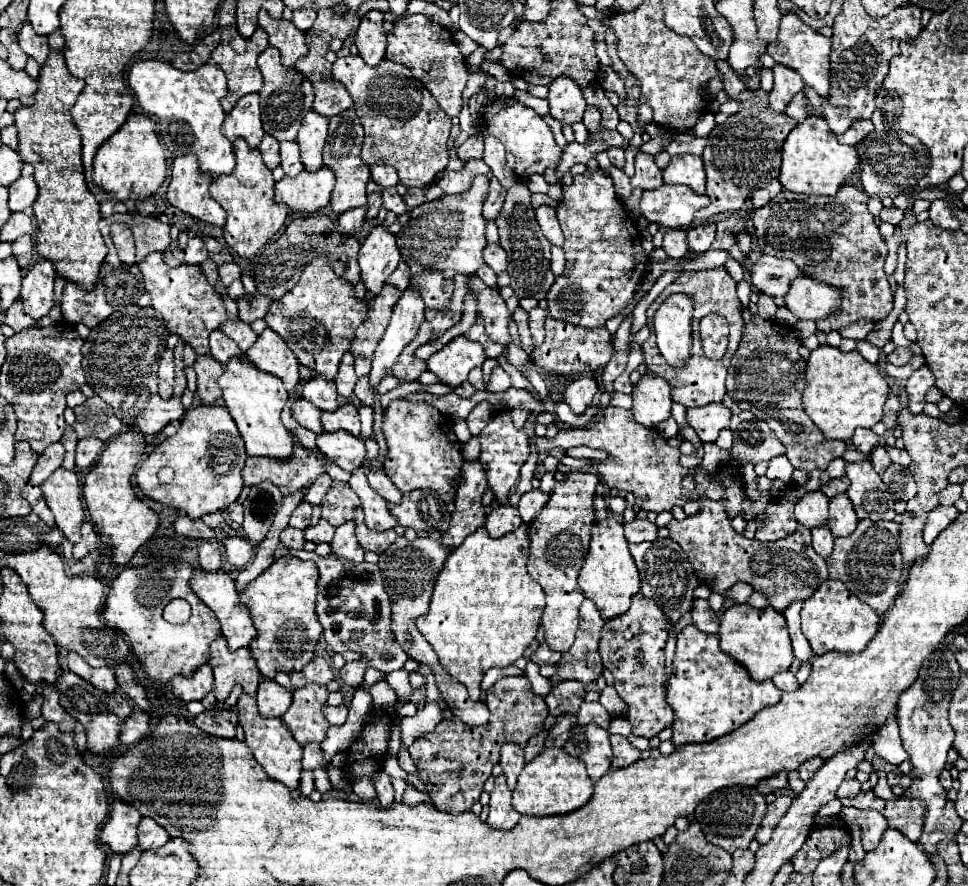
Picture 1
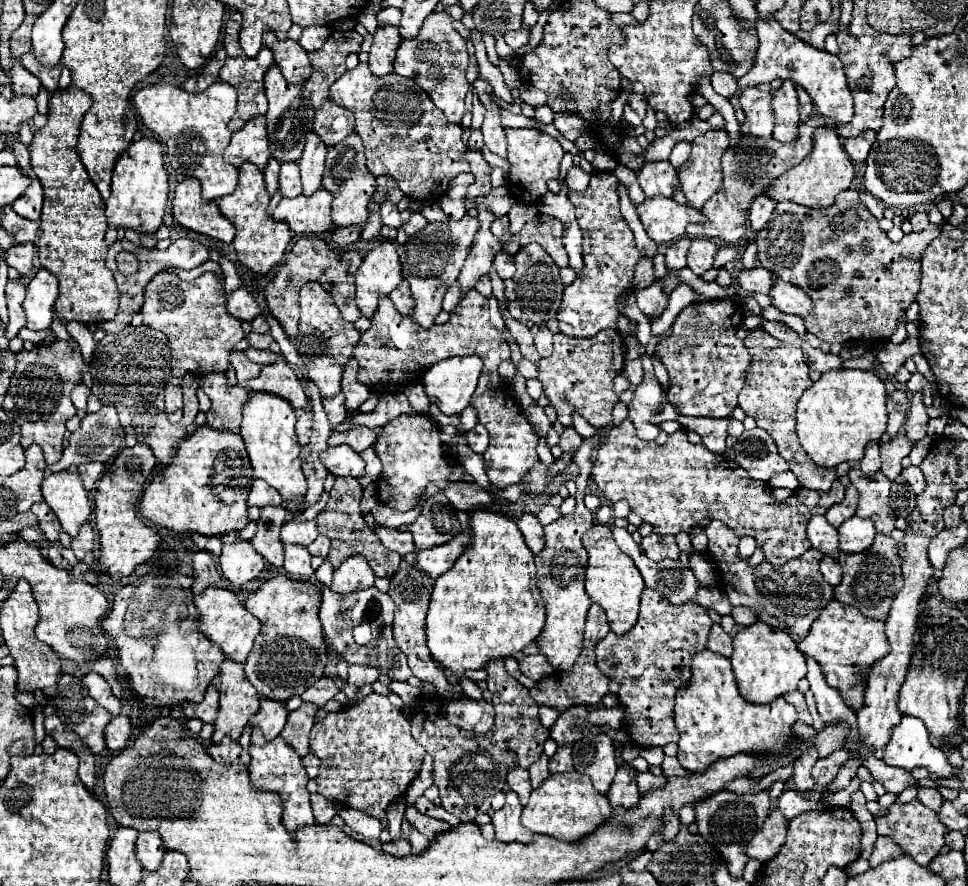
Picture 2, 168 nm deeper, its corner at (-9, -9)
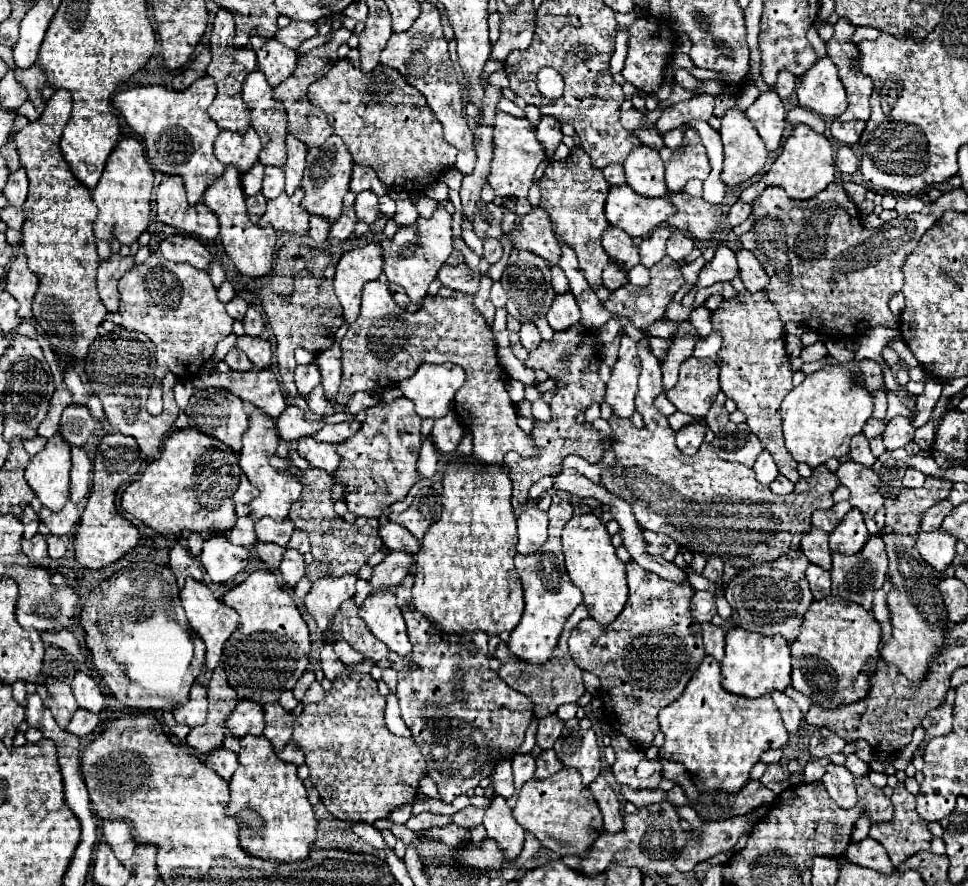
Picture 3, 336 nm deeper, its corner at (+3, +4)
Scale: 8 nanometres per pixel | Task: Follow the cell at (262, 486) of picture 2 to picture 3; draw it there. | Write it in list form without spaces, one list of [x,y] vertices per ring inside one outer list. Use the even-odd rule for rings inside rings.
[[[241,475],[241,483],[239,483],[239,487],[237,487],[235,495],[233,495],[233,501],[247,505],[247,503],[253,501],[253,497],[257,497],[257,489],[249,483],[249,479],[245,475]]]

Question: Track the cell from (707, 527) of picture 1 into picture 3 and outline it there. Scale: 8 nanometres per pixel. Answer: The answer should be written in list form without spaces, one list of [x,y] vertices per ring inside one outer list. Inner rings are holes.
[[[789,551],[771,563],[739,571],[737,577],[725,587],[725,599],[733,607],[733,623],[747,631],[757,631],[769,637],[781,635],[793,643],[799,637],[803,615],[813,601],[811,589],[805,581],[807,565],[809,561],[801,551]]]

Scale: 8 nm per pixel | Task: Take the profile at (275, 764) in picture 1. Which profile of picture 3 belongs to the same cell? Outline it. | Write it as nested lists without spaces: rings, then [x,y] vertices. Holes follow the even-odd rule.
[[[241,737],[239,767],[229,781],[229,789],[229,817],[239,817],[243,809],[251,809],[263,819],[263,825],[259,829],[239,823],[239,845],[249,855],[273,863],[293,863],[309,857],[309,851],[313,849],[313,843],[317,839],[317,821],[313,807],[307,799],[307,789],[297,777],[297,767],[277,759],[273,745],[265,737]]]

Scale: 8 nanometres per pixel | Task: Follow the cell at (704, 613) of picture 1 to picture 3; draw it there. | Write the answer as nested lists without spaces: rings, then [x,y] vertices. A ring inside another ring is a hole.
[[[701,623],[703,629],[703,643],[705,643],[705,653],[711,655],[713,659],[721,661],[723,659],[723,647],[725,647],[725,633],[721,627],[715,627],[713,623]]]

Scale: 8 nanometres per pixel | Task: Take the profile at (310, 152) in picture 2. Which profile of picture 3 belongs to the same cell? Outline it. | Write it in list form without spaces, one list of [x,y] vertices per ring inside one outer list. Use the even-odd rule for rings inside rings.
[[[287,135],[285,145],[287,145],[287,163],[283,165],[283,171],[285,171],[285,193],[293,195],[293,191],[299,187],[301,177],[303,177],[307,147],[299,139],[295,139],[293,135]]]

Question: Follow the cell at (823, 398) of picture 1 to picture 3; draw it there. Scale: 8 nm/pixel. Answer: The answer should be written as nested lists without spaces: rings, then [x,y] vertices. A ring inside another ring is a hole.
[[[843,365],[823,367],[807,375],[805,381],[783,399],[781,427],[785,447],[797,463],[807,463],[813,469],[827,463],[831,457],[841,459],[849,453],[851,437],[863,431],[863,425],[871,413],[871,393],[857,385],[855,375],[851,375]],[[851,381],[855,381],[855,385],[851,385]]]

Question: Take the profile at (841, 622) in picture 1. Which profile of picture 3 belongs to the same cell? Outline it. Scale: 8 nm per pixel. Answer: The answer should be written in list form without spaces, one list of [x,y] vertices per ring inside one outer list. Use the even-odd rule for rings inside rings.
[[[843,599],[813,601],[803,619],[799,639],[791,643],[791,685],[823,709],[837,709],[865,699],[871,691],[869,673],[875,675],[875,663],[881,659],[879,623],[861,605]]]

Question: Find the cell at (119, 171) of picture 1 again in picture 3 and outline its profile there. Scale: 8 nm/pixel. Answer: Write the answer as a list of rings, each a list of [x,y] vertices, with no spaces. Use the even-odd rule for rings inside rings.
[[[125,137],[117,143],[113,153],[107,159],[105,171],[91,191],[91,197],[99,209],[95,221],[95,237],[101,241],[111,241],[113,237],[121,241],[121,245],[133,245],[137,237],[147,231],[151,219],[151,189],[153,189],[153,169],[145,159],[143,145],[133,139]]]

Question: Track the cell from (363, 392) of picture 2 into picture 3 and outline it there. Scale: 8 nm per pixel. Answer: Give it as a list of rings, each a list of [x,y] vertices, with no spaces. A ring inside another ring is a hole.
[[[337,343],[317,357],[317,369],[321,371],[321,385],[325,387],[325,397],[329,401],[335,399],[341,383],[341,349]]]

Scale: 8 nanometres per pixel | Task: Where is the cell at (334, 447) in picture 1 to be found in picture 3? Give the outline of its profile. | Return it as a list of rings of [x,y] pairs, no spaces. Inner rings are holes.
[[[303,437],[297,441],[297,453],[315,469],[333,473],[339,463],[341,457],[335,453],[335,445],[331,443],[319,443],[313,437]]]

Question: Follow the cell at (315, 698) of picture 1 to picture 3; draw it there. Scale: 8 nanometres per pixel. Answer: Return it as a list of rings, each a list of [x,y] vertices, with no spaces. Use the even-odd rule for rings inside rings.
[[[279,703],[275,705],[265,705],[265,737],[271,741],[275,751],[281,751],[289,739],[291,739],[291,731],[293,731],[293,715],[287,713]]]

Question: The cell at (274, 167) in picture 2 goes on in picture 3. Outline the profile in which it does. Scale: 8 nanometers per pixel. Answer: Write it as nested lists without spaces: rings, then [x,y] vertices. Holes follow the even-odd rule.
[[[255,163],[253,169],[249,169],[243,177],[241,177],[241,187],[245,197],[257,195],[261,191],[261,181],[263,181],[263,165]]]

